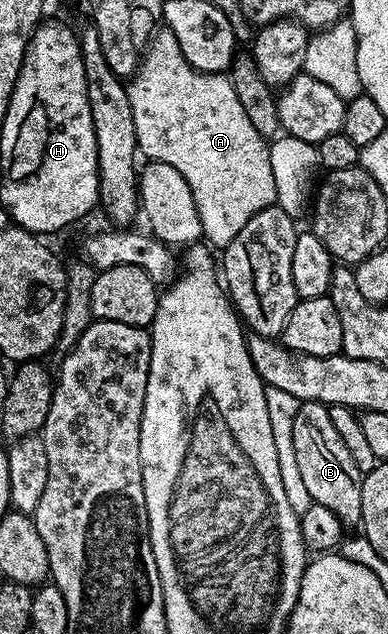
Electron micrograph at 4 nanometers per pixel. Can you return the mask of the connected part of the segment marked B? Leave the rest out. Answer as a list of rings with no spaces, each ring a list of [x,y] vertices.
[[[300,402],[297,417],[293,417],[293,453],[301,473],[301,482],[309,489],[312,503],[325,505],[343,522],[344,528],[356,526],[361,517],[361,485],[364,472],[357,469],[357,461],[345,449],[345,441],[337,434],[333,420],[329,417],[326,403]]]

